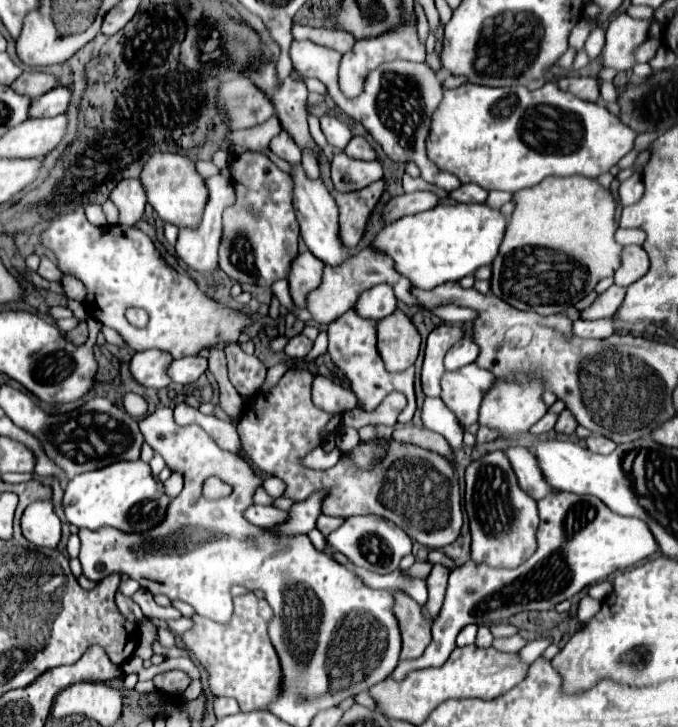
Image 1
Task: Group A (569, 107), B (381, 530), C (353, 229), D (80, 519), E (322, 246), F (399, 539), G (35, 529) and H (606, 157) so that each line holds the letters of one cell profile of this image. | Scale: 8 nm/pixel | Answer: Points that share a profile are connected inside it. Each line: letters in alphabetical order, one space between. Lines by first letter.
A H
B F
C
D
E
G

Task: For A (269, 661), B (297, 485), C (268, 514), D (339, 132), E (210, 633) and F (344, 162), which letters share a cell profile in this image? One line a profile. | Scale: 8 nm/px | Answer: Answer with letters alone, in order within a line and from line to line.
A E
B
C
D
F

